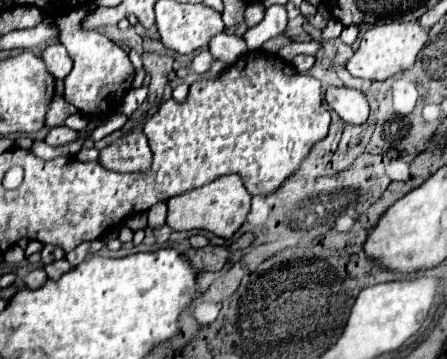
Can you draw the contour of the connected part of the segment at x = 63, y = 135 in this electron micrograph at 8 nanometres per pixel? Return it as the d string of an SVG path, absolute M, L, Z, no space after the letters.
M61 125L61 127L53 127L47 137L45 137L45 143L47 145L65 145L65 143L71 143L71 141L77 141L81 137L81 133Z

